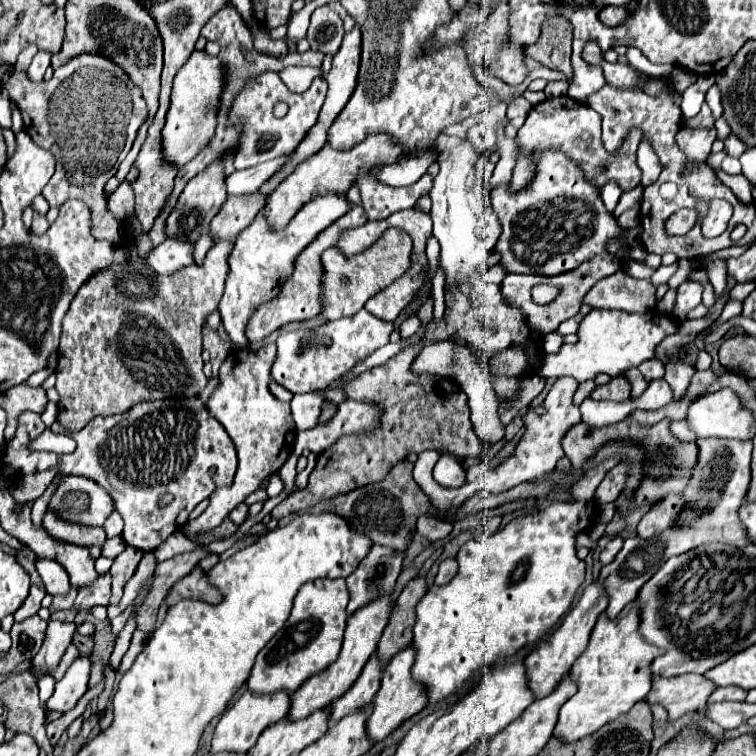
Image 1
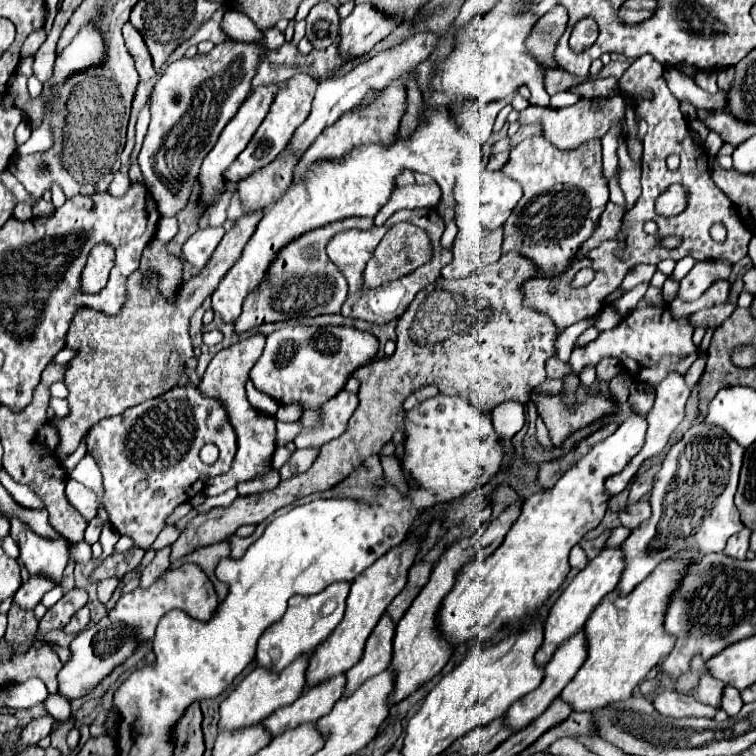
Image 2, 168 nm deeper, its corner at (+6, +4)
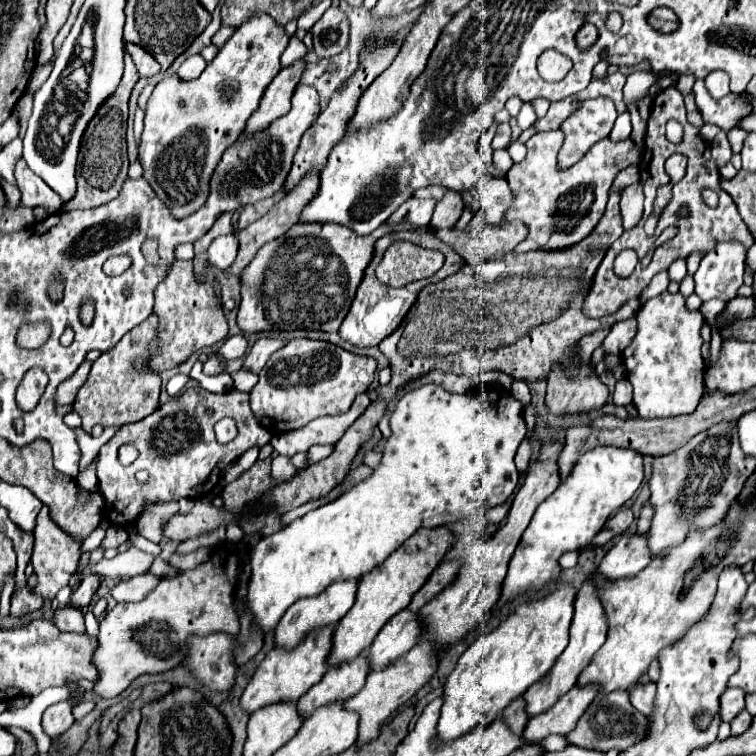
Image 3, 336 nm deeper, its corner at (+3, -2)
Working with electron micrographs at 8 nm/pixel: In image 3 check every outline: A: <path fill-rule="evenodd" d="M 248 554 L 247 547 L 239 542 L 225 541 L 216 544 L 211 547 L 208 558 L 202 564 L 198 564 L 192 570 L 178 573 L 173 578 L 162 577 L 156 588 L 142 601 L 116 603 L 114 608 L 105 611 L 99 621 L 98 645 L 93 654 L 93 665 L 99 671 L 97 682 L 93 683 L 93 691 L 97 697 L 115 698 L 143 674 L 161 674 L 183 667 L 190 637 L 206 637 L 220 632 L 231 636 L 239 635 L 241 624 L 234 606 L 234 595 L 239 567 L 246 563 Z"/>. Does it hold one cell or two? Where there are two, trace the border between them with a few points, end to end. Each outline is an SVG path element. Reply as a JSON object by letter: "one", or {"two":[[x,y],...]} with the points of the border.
{"A":"one"}

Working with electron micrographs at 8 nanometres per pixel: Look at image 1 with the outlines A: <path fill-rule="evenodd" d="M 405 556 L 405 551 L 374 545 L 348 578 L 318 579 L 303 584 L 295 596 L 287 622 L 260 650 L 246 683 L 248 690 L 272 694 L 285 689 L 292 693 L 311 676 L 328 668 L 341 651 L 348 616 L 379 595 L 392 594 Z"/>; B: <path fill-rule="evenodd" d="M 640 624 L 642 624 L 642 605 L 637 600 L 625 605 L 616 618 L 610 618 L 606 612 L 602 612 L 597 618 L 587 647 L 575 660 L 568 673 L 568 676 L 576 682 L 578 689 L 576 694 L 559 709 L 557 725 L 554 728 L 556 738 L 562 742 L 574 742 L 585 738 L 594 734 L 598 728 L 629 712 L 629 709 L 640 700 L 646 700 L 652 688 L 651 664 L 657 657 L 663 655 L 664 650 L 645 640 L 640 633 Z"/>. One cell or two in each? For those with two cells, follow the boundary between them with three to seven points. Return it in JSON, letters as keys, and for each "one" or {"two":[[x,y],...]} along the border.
{"A":{"two":[[346,579],[345,584],[349,593],[349,599],[345,612],[348,615]]},"B":"one"}

